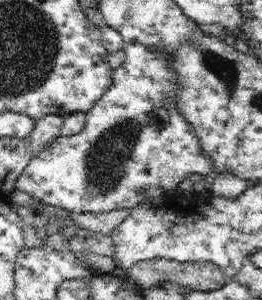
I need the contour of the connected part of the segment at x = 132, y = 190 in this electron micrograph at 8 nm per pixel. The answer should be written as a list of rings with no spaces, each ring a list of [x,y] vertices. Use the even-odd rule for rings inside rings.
[[[128,43],[124,45],[124,52],[126,59],[124,62],[112,73],[112,84],[109,90],[96,102],[94,108],[86,113],[86,124],[78,134],[72,136],[59,135],[52,145],[49,145],[44,151],[38,152],[24,168],[22,174],[16,180],[16,188],[24,192],[28,192],[36,200],[52,204],[52,206],[60,206],[64,210],[76,212],[79,215],[86,214],[86,212],[110,212],[111,210],[120,208],[134,208],[138,206],[146,197],[158,198],[161,196],[169,195],[176,191],[177,185],[186,178],[188,174],[210,174],[212,172],[212,160],[203,156],[202,148],[200,147],[200,139],[194,133],[193,127],[184,119],[181,111],[177,108],[175,97],[179,94],[177,86],[176,73],[170,69],[171,58],[164,54],[162,48],[150,49],[142,43]]]

